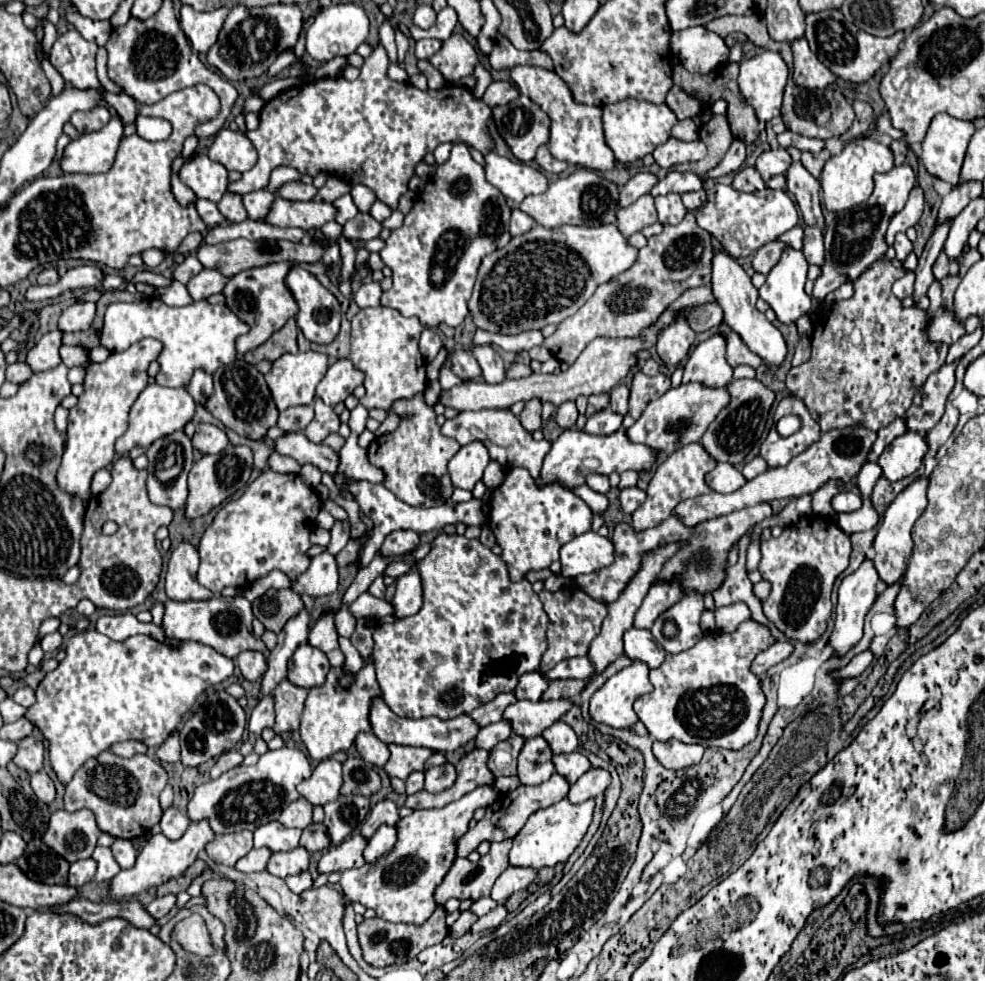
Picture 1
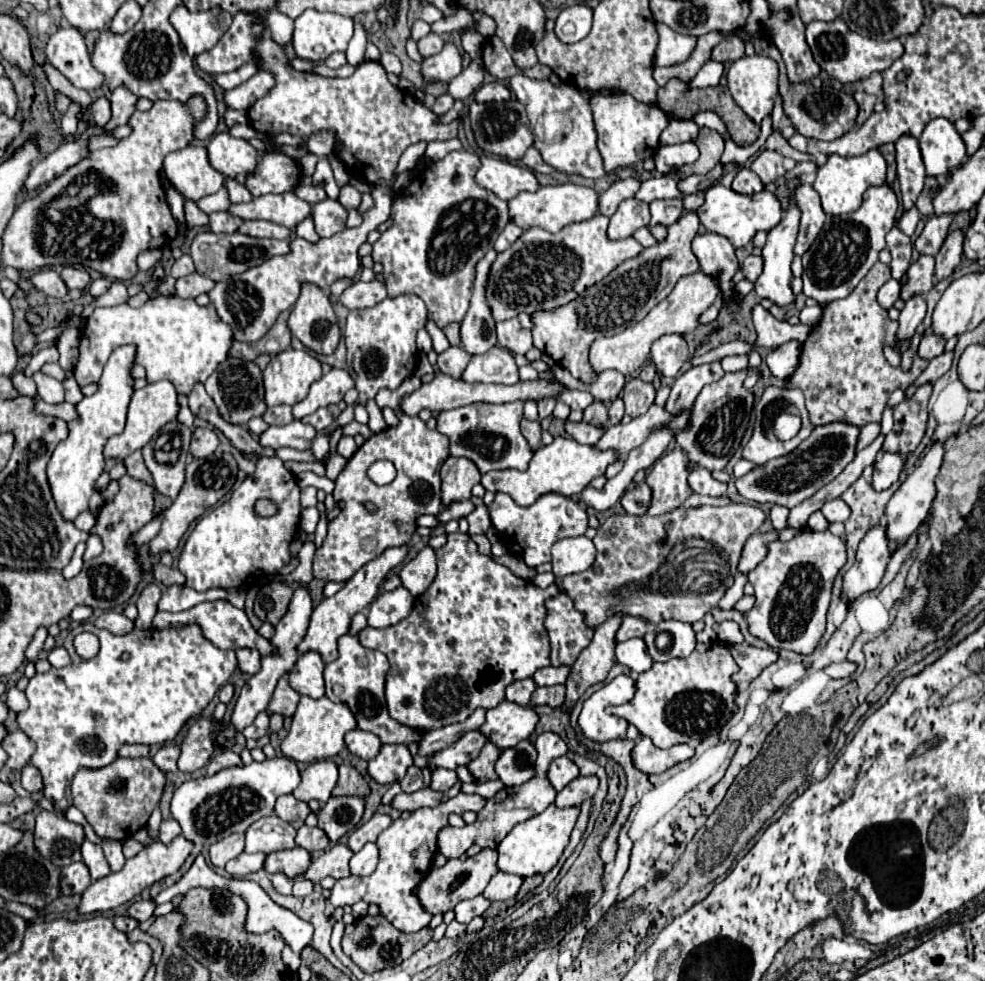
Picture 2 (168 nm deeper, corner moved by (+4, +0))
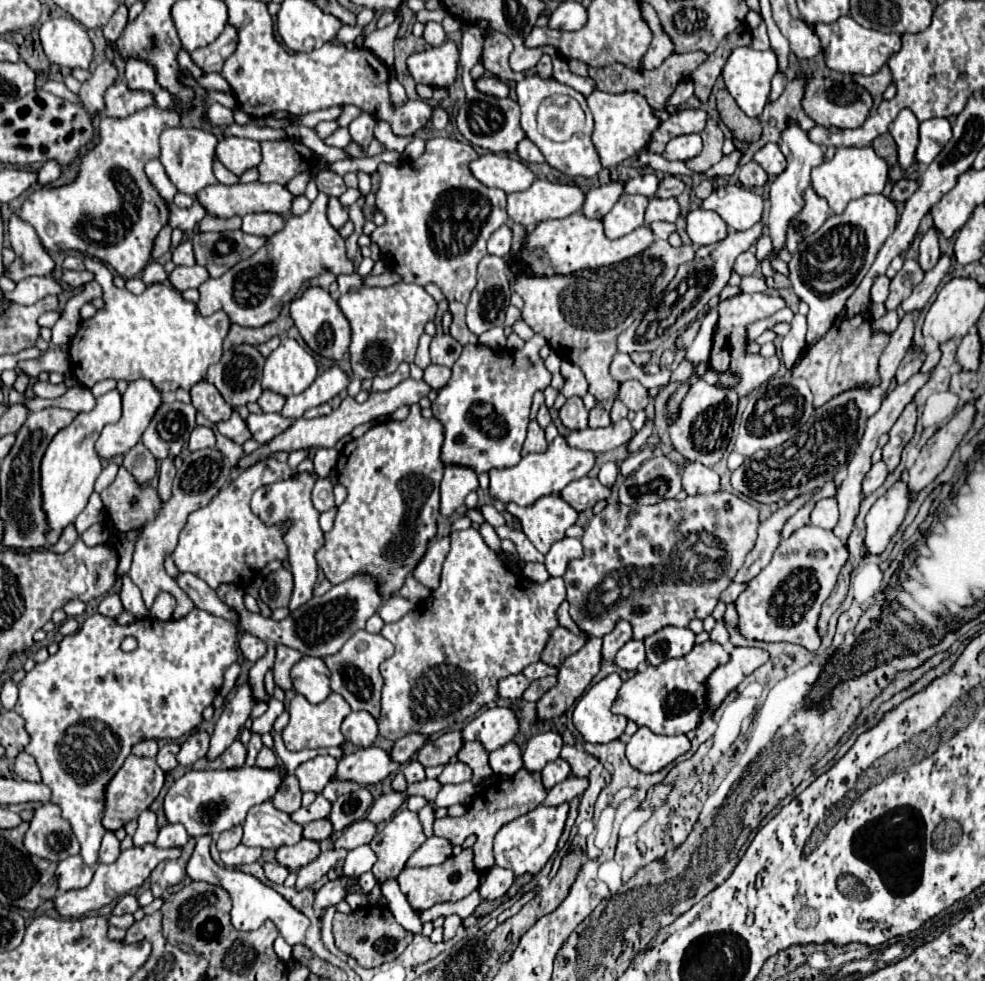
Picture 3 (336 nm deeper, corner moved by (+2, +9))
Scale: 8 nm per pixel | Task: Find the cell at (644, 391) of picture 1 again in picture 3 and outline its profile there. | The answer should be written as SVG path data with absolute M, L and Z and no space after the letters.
M627 380L627 382L623 382L621 388L619 388L617 398L619 398L629 410L635 410L635 412L647 408L647 404L649 404L647 388L645 388L641 382L637 382L637 380Z

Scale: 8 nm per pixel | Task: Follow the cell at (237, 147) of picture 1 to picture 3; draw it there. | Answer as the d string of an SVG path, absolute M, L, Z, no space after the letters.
M223 138L217 144L217 158L235 174L241 176L249 168L257 168L261 162L261 146L249 138Z

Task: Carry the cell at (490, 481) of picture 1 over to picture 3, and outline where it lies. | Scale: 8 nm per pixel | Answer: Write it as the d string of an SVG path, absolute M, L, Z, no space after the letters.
M557 436L549 444L547 452L543 452L543 454L527 454L513 468L489 470L489 478L491 478L489 494L491 494L491 498L499 500L501 504L513 502L513 504L519 504L519 506L529 506L535 500L539 500L541 496L559 494L571 480L579 480L579 478L587 476L587 472L593 468L593 464L595 464L595 454L593 452L571 448L571 446L567 446L565 438Z

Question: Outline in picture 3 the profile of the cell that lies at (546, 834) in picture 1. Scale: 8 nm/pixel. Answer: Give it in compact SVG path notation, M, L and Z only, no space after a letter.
M559 804L551 808L537 806L529 814L505 824L495 836L495 846L493 846L495 866L507 868L515 876L537 874L547 864L547 860L553 856L557 848L557 842L561 838L561 832L567 820L567 812L569 812L569 804Z

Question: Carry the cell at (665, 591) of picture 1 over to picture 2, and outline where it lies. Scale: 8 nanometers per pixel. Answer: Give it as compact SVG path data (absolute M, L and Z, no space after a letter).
M625 615L621 629L617 631L617 641L627 641L631 637L645 637L647 627L649 627L649 621L643 621L643 617Z

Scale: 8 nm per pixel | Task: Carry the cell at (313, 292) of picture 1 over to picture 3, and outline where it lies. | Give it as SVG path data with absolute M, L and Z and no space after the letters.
M317 286L307 288L299 298L291 302L291 318L299 334L303 336L303 340L315 354L329 360L341 360L347 354L349 342L351 342L351 326L345 314L341 312L339 304L329 296L327 290L317 288Z

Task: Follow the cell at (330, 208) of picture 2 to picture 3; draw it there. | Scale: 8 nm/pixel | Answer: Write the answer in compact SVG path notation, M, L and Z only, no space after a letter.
M329 198L329 208L327 208L327 216L333 228L341 228L347 220L349 220L349 212L347 208L337 200L337 198Z

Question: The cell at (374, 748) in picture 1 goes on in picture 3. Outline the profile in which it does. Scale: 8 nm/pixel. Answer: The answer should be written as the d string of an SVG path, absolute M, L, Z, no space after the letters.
M351 712L341 724L341 732L347 742L367 748L377 738L377 722L369 712Z

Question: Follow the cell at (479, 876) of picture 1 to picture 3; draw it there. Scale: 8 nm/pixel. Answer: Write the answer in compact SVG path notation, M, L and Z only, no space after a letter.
M467 848L457 856L447 858L443 864L427 866L427 868L405 868L401 876L397 876L401 892L405 894L407 902L413 910L423 912L439 902L457 902L465 896L469 896L473 890L479 888L479 872L473 866L473 850Z

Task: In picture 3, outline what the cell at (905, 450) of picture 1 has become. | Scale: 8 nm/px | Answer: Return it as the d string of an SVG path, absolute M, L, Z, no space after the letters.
M877 462L877 464L873 464L871 470L867 472L867 476L863 478L863 484L861 484L861 494L863 494L863 498L869 496L871 492L875 492L875 490L885 482L887 474L889 474L889 472L887 472L885 462Z

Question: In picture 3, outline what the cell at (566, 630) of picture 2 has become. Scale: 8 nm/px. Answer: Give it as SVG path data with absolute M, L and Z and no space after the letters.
M563 602L561 608L559 608L559 624L565 626L565 628L569 628L573 634L581 634L581 636L587 638L587 634L581 632L581 630L577 628L577 624L571 620L571 616L569 616L569 604L567 604L567 602Z

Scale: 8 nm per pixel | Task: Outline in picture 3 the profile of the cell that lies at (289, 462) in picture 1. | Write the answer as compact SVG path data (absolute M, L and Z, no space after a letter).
M205 380L191 388L191 404L195 406L197 412L201 412L213 424L219 420L227 420L233 412L231 406L225 404L225 400L217 392L217 388Z

